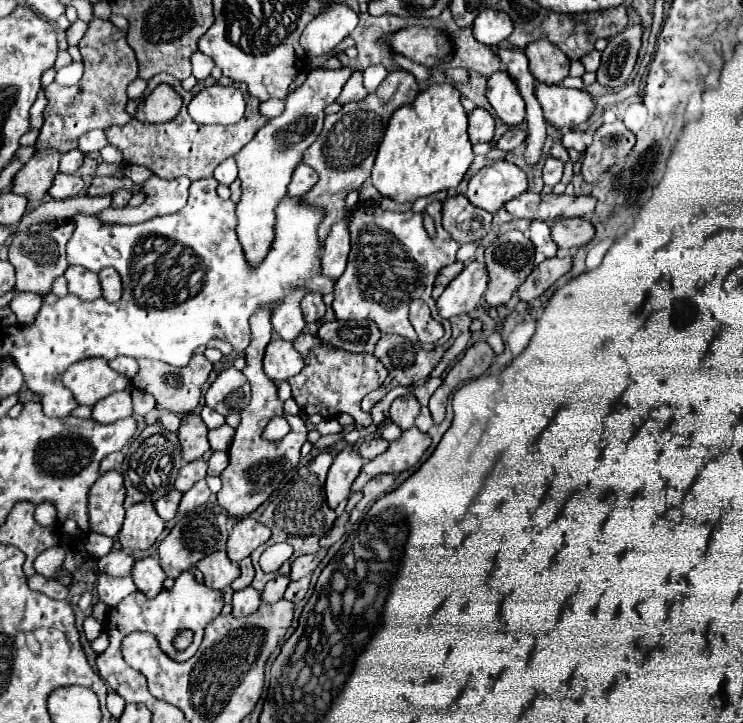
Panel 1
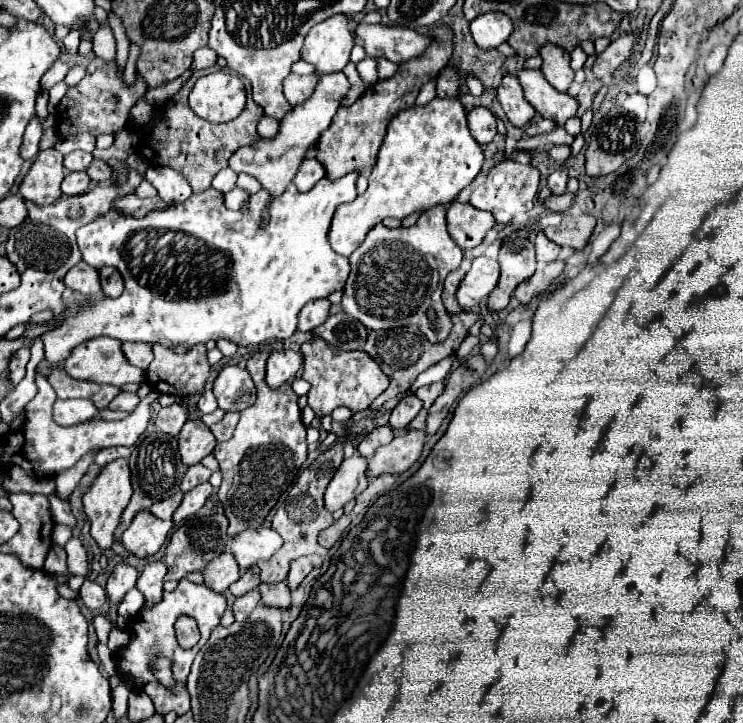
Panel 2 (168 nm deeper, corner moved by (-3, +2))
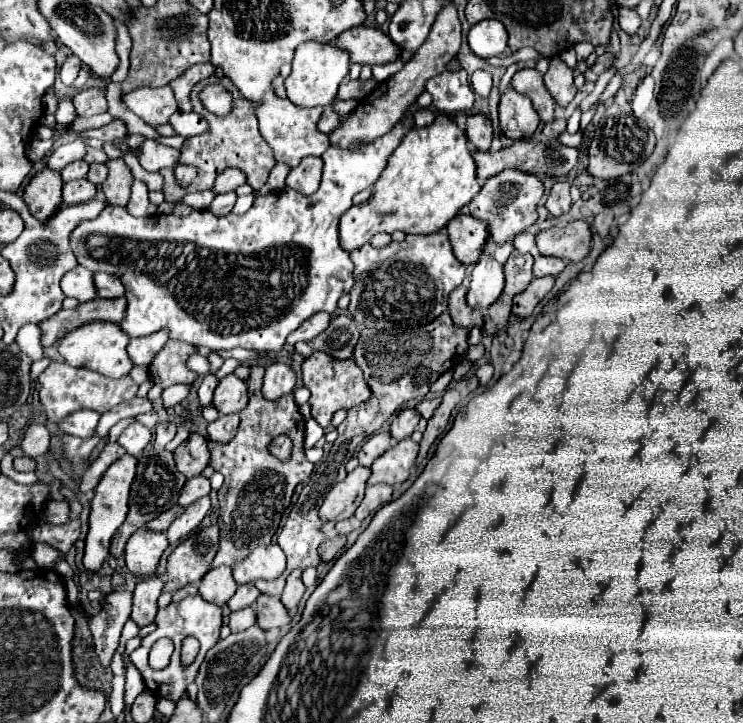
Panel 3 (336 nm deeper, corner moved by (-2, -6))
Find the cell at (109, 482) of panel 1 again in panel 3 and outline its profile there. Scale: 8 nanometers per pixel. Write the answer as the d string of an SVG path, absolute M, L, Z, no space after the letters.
M124 454L120 460L116 460L102 476L100 484L96 486L94 498L92 498L92 510L90 510L90 530L86 536L86 550L84 550L84 566L88 570L98 570L102 562L110 554L110 540L114 532L122 526L126 520L128 512L128 494L130 494L130 484L136 474L136 458L130 454Z

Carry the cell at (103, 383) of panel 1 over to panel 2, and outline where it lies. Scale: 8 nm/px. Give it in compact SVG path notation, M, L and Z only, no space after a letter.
M109 336L91 338L75 346L75 350L71 350L67 356L63 368L69 376L75 376L79 380L95 380L113 386L145 380L145 374L125 360L121 342Z

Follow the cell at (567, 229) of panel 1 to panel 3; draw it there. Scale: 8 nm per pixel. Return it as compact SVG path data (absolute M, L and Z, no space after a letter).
M584 220L566 224L564 228L548 228L536 236L536 246L542 256L556 256L568 262L580 262L590 252L592 228Z

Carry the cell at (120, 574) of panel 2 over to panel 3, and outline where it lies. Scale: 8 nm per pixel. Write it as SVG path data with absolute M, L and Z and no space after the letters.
M112 590L110 594L106 594L100 612L92 616L88 622L90 632L94 636L96 654L104 668L108 668L110 658L118 648L122 626L130 618L130 608L132 608L132 592Z

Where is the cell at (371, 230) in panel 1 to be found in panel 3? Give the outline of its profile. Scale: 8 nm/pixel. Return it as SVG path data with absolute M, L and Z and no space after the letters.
M434 232L430 236L412 236L408 234L402 242L390 242L382 248L364 244L362 248L350 254L354 262L354 288L350 290L348 310L352 318L364 328L390 330L406 326L422 326L440 316L448 306L448 294L462 284L466 276L466 266L452 256L452 246L446 232Z

